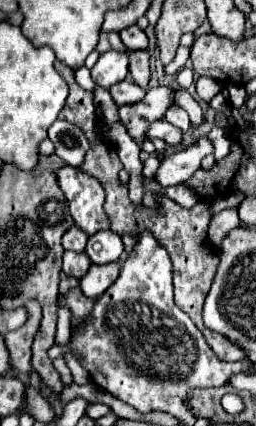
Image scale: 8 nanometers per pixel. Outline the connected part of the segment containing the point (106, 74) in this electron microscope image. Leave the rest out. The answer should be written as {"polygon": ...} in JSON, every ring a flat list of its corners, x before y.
{"polygon":[[108,51,100,55,96,65,92,67,92,79,96,81,96,85,102,85,106,89,126,79,126,75,128,75,128,53,122,51]]}

